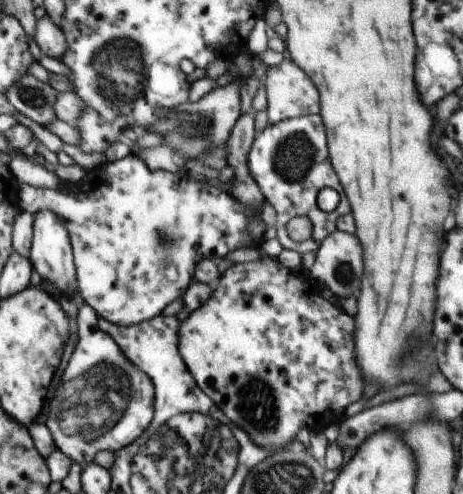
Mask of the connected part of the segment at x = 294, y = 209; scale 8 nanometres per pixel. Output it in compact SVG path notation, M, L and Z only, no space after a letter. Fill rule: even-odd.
M306 115L267 125L254 139L252 150L248 155L248 168L262 189L267 202L270 202L277 212L277 224L275 225L277 238L284 249L299 252L301 255L306 252L316 254L321 242L337 230L338 218L350 212L350 202L328 158L326 134L324 134L324 124L320 116ZM322 188L334 188L342 196L342 204L335 211L327 213L318 207L316 199ZM294 217L310 219L313 233L308 240L296 242L289 237L287 224Z

